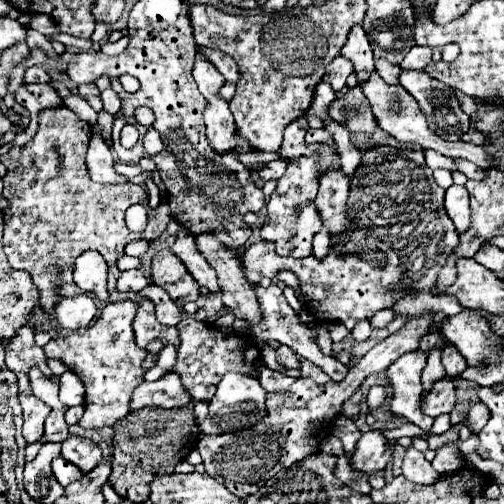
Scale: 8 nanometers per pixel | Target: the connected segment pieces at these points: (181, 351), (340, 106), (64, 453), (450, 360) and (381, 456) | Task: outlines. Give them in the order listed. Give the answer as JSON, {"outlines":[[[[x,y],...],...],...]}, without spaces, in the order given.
{"outlines":[[[[185,317],[179,325],[179,349],[177,349],[177,365],[173,367],[175,373],[181,375],[183,385],[191,393],[193,401],[209,401],[215,393],[215,387],[219,379],[227,371],[237,371],[237,373],[249,373],[253,377],[259,375],[255,367],[255,359],[259,357],[259,349],[253,341],[247,341],[247,337],[239,333],[223,333],[207,323],[195,321],[193,317]]],[[[351,87],[343,97],[329,105],[329,115],[351,133],[373,133],[377,129],[371,105],[365,101],[361,87]]],[[[71,435],[65,443],[61,443],[61,457],[87,473],[101,461],[101,449],[91,439]]],[[[447,345],[441,353],[441,363],[447,371],[447,377],[457,377],[461,375],[465,369],[467,369],[467,363],[465,359],[457,353],[457,349],[453,349],[453,345]]],[[[373,429],[363,433],[363,437],[357,441],[357,449],[351,459],[351,465],[361,473],[369,473],[369,471],[385,469],[389,459],[391,459],[389,441],[385,439],[383,431]]]]}

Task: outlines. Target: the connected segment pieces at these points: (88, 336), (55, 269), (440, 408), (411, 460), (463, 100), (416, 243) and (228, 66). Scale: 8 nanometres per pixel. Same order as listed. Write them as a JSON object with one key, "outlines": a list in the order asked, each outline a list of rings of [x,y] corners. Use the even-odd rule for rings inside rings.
{"outlines":[[[[131,299],[107,303],[99,315],[99,321],[85,333],[73,333],[67,337],[51,339],[43,351],[47,357],[61,359],[85,385],[85,413],[79,425],[87,429],[101,429],[125,419],[131,407],[131,395],[135,387],[145,381],[143,361],[149,351],[139,347],[133,333],[133,319],[139,305]]],[[[61,105],[41,111],[35,137],[23,147],[11,147],[7,157],[1,157],[1,163],[7,167],[3,197],[9,201],[5,209],[5,253],[11,267],[31,273],[41,293],[41,307],[53,305],[57,273],[59,295],[83,295],[77,287],[67,293],[67,281],[71,283],[73,277],[73,261],[83,251],[99,251],[109,265],[109,283],[115,283],[121,275],[117,261],[125,255],[125,245],[133,239],[157,239],[171,221],[167,203],[161,203],[157,209],[147,207],[147,193],[141,185],[101,185],[89,179],[85,165],[89,137],[91,125]],[[135,203],[147,207],[147,227],[141,233],[129,231],[125,225],[125,213]]],[[[447,377],[435,381],[433,389],[421,399],[421,411],[429,417],[451,413],[453,405],[455,405],[455,387]]],[[[409,447],[407,453],[405,453],[405,459],[403,459],[403,475],[413,481],[413,483],[421,483],[421,485],[427,485],[431,481],[437,481],[439,473],[431,467],[431,463],[423,457],[421,451]]],[[[455,89],[455,92],[457,93],[457,99],[459,99],[459,102],[461,103],[461,108],[463,111],[468,115],[474,115],[476,111],[476,105],[473,97],[469,97],[468,95],[465,95],[462,91],[459,91],[458,89]]],[[[423,205],[429,209],[419,211],[417,215],[409,215],[407,221],[391,223],[385,227],[363,227],[363,229],[351,229],[343,237],[339,235],[341,241],[331,243],[329,253],[323,259],[317,259],[315,255],[303,257],[303,259],[293,259],[293,257],[283,257],[275,251],[275,243],[271,241],[257,241],[251,247],[245,249],[243,253],[243,271],[247,281],[255,283],[261,281],[263,277],[277,277],[279,271],[291,271],[299,277],[299,287],[301,295],[299,301],[301,305],[309,311],[309,315],[315,319],[315,323],[343,323],[347,329],[353,329],[359,321],[371,319],[379,309],[393,307],[397,299],[403,295],[411,293],[437,293],[437,275],[439,269],[449,261],[453,251],[459,245],[459,233],[455,231],[455,225],[449,221],[449,215],[445,209],[439,205]]],[[[201,47],[201,51],[209,57],[209,61],[219,69],[219,73],[225,77],[227,83],[237,83],[239,81],[239,69],[237,69],[237,63],[225,55],[225,53],[217,53],[215,49],[205,49]]]]}

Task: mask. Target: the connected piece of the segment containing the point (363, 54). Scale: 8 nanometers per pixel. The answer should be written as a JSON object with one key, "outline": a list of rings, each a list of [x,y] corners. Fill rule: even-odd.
{"outline":[[[353,25],[353,29],[349,31],[349,37],[347,37],[347,43],[341,49],[341,55],[351,59],[359,81],[365,81],[365,77],[369,77],[375,71],[373,49],[371,49],[369,37],[367,37],[363,25]]]}

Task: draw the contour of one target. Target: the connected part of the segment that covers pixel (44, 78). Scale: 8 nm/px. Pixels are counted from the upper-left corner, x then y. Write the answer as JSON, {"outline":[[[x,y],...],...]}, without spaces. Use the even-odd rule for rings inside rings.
{"outline":[[[35,65],[35,67],[29,67],[29,69],[25,71],[23,83],[25,83],[25,85],[31,85],[31,83],[49,83],[49,75],[47,75],[47,71],[45,71],[43,67]],[[37,77],[41,77],[41,79],[37,79]]]}

